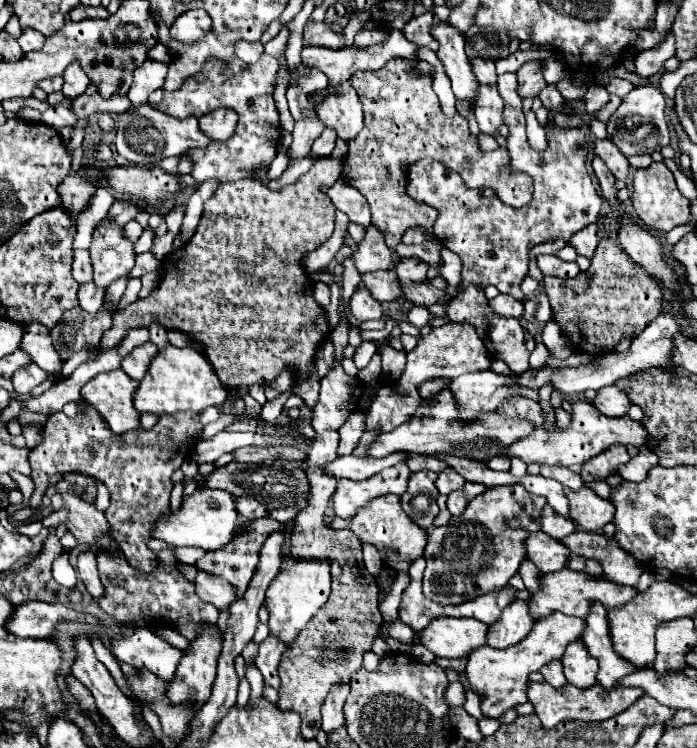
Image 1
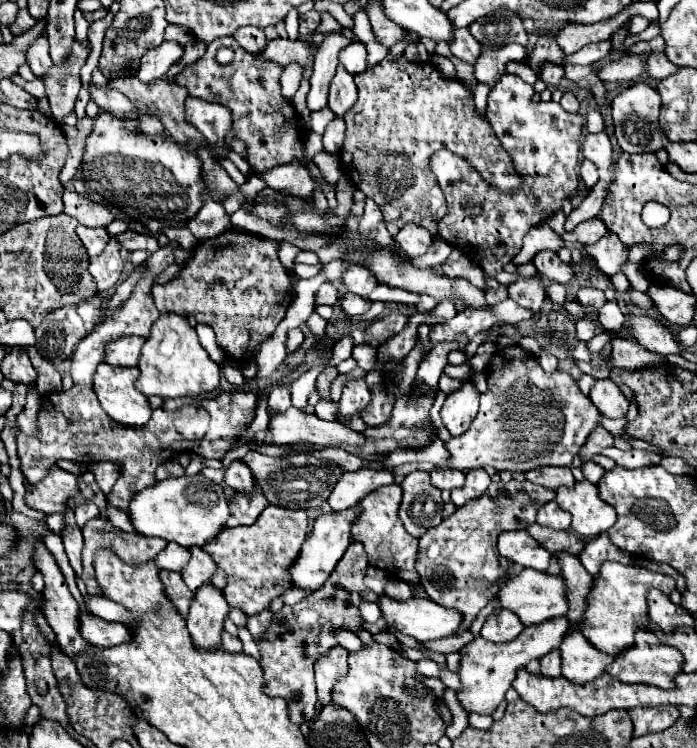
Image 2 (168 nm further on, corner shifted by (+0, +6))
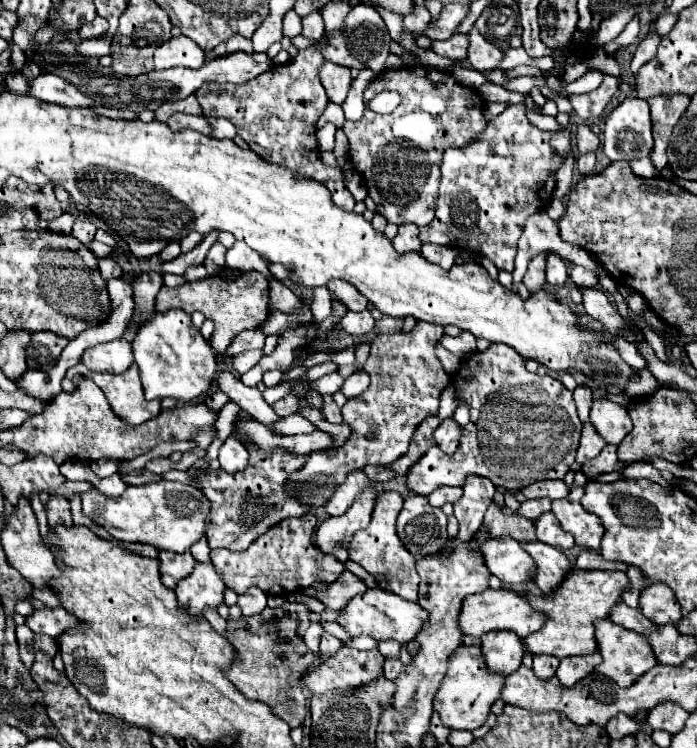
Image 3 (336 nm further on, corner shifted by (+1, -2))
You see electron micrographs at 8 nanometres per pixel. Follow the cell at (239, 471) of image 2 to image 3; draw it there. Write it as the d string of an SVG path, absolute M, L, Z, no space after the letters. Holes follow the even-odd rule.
M229 435L219 449L219 463L225 471L241 471L247 467L247 449L239 443L239 439Z

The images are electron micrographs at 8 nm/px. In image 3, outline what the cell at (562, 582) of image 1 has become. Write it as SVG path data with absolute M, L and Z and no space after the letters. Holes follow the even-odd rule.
M485 589L483 593L475 593L469 595L467 599L463 599L463 607L459 613L459 629L463 631L463 635L473 635L473 637L481 637L487 631L493 629L507 629L517 633L521 639L527 637L529 633L535 633L543 627L545 617L539 615L539 611L535 611L523 597L519 597L515 591L505 591L505 589Z

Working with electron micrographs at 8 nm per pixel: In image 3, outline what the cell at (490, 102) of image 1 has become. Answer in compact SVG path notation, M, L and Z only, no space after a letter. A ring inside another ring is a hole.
M475 27L469 31L469 63L477 69L477 71L489 71L489 69L497 69L503 53L487 39L483 39L483 35L479 35L479 31L475 31Z

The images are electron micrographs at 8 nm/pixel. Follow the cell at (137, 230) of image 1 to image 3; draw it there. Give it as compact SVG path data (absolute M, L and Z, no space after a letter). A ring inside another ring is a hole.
M111 257L99 259L99 269L101 269L101 277L103 277L105 281L109 281L109 279L115 279L115 277L121 277L121 275L123 275L121 267L119 267L119 265L115 263L115 259L111 259Z

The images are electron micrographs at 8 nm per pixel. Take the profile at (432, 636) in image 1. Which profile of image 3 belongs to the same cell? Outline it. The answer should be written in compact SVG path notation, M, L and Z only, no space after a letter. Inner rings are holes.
M367 589L361 595L355 595L347 601L347 605L341 609L337 623L349 633L349 635L369 635L373 639L395 639L399 643L409 643L415 639L423 623L427 621L427 611L419 607L419 603L405 601L399 595L385 591L385 589Z

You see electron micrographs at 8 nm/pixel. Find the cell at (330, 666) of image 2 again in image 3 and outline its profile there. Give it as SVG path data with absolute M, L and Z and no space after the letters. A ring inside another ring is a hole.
M323 631L323 635L321 635L321 651L325 651L327 655L335 655L341 647L343 647L343 643L337 637Z

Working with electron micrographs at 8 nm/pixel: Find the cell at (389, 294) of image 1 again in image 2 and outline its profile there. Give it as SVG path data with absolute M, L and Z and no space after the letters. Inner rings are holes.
M350 265L344 273L342 273L342 281L348 285L350 293L368 297L376 287L376 275L372 275L366 267L362 265Z

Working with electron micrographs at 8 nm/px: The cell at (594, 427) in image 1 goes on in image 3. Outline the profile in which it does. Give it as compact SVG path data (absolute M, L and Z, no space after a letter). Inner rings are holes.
M491 345L479 355L471 355L461 367L451 375L451 383L455 389L455 399L467 403L471 419L463 427L463 435L459 439L459 447L453 455L445 455L439 447L431 447L409 471L407 471L407 489L411 493L429 495L437 487L455 485L463 487L465 477L469 473L483 475L491 479L497 487L519 491L529 483L543 479L563 479L575 461L575 449L579 447L581 437L581 421L575 411L573 393L567 391L561 381L551 375L539 377L537 373L529 373L525 369L525 359L507 345Z

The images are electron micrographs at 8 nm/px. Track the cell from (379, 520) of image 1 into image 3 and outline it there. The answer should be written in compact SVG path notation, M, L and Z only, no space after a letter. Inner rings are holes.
M397 491L381 493L379 499L375 501L375 509L373 509L369 527L361 529L353 535L353 539L347 547L347 553L349 553L349 559L353 559L361 567L365 567L375 577L375 581L381 589L393 591L395 595L399 595L407 601L417 601L419 575L415 571L415 557L403 547L403 543L399 541L399 537L395 533L395 521L397 521L401 507L403 507L403 497Z

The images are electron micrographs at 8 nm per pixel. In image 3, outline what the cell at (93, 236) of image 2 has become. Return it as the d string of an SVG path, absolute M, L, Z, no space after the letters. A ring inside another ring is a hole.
M75 219L71 235L77 237L83 245L87 245L87 243L91 243L93 237L95 237L95 225L93 225L91 221L87 221L87 219Z

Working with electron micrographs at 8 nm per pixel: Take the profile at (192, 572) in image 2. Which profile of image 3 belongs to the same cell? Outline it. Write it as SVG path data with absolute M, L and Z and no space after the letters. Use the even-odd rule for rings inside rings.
M159 551L159 571L161 571L161 581L169 589L175 589L177 581L191 575L195 567L195 559L189 551L185 553L173 553L173 551Z

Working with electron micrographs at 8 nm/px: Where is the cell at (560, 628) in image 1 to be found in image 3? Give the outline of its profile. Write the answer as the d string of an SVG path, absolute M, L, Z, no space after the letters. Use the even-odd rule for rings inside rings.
M459 645L449 659L447 673L445 673L443 683L439 685L437 695L433 699L433 709L439 713L441 723L445 727L473 731L485 723L493 701L499 699L503 685L505 685L505 677L493 675L485 667L481 649L477 645Z

